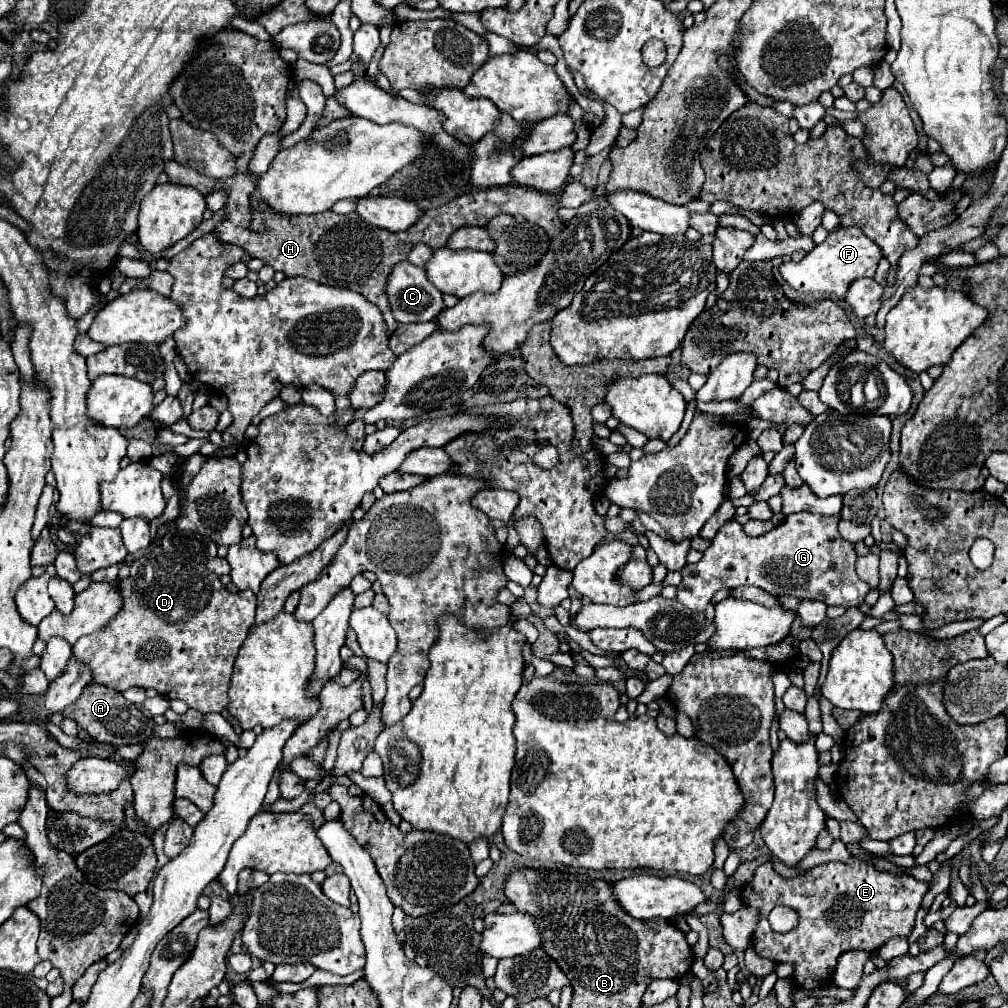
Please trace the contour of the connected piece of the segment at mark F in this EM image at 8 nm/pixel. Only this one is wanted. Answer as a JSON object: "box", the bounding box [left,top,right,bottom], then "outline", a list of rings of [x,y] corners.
{"box":[781,227,883,301],"outline":[[[859,227],[851,229],[835,229],[829,237],[817,245],[811,253],[807,253],[799,263],[789,261],[781,265],[783,279],[799,293],[817,293],[829,297],[833,301],[843,301],[849,285],[859,277],[873,277],[883,253],[875,241],[863,235]]]}

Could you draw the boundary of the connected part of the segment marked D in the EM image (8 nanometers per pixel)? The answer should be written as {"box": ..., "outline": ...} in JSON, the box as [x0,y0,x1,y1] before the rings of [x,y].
{"box":[73,547,255,713],"outline":[[[161,547],[133,561],[131,575],[125,581],[119,581],[119,589],[123,595],[123,609],[101,631],[85,635],[73,645],[73,655],[91,667],[93,681],[115,691],[125,691],[129,687],[155,689],[159,695],[181,699],[201,713],[225,711],[229,707],[227,689],[231,683],[235,653],[255,623],[255,593],[229,593],[219,577],[203,563],[187,561]]]}

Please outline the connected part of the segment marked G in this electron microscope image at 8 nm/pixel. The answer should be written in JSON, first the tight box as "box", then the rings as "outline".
{"box":[677,513,871,611],"outline":[[[795,513],[761,537],[745,535],[743,525],[731,519],[717,531],[703,559],[681,569],[683,583],[679,585],[677,599],[687,605],[687,609],[705,611],[719,589],[755,585],[771,595],[793,595],[797,599],[823,601],[825,605],[857,607],[871,587],[855,573],[857,553],[853,545],[839,535],[839,519],[839,515],[823,517],[817,513]]]}

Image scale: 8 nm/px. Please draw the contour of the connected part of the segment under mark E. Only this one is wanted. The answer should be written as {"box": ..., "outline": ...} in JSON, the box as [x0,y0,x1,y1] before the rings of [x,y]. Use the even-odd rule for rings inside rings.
{"box":[741,857,929,989],"outline":[[[851,857],[847,863],[823,863],[799,877],[785,879],[781,877],[771,863],[763,863],[757,867],[755,877],[741,889],[741,901],[749,907],[757,907],[761,911],[761,919],[753,933],[753,947],[761,957],[769,957],[775,963],[793,963],[793,983],[801,989],[815,989],[815,987],[829,987],[833,985],[833,971],[841,953],[851,949],[879,949],[891,937],[907,937],[915,925],[915,915],[921,907],[923,895],[929,891],[925,881],[917,881],[911,875],[895,875],[891,871],[877,871],[871,861],[863,861],[859,857]],[[785,905],[799,913],[799,923],[795,929],[787,933],[775,933],[769,923],[767,915],[773,907]]]}

